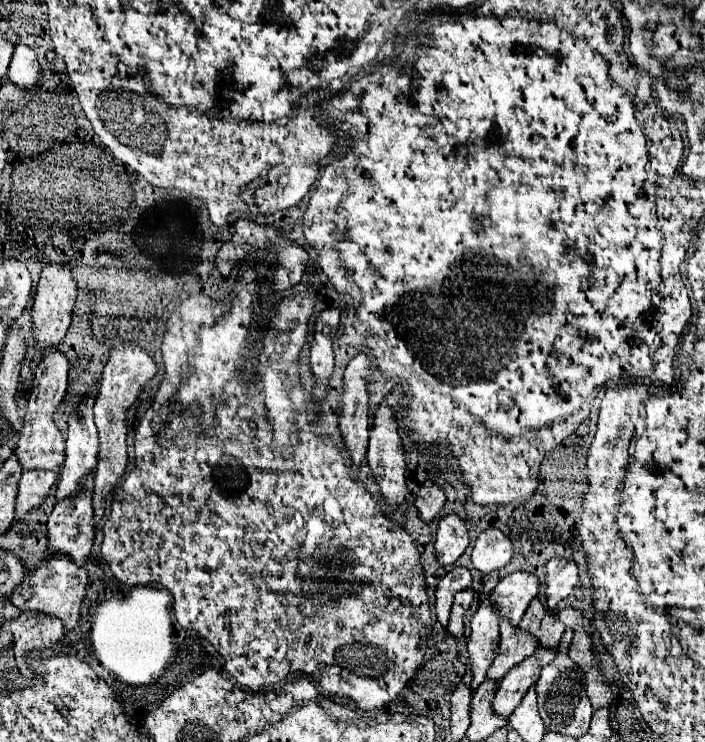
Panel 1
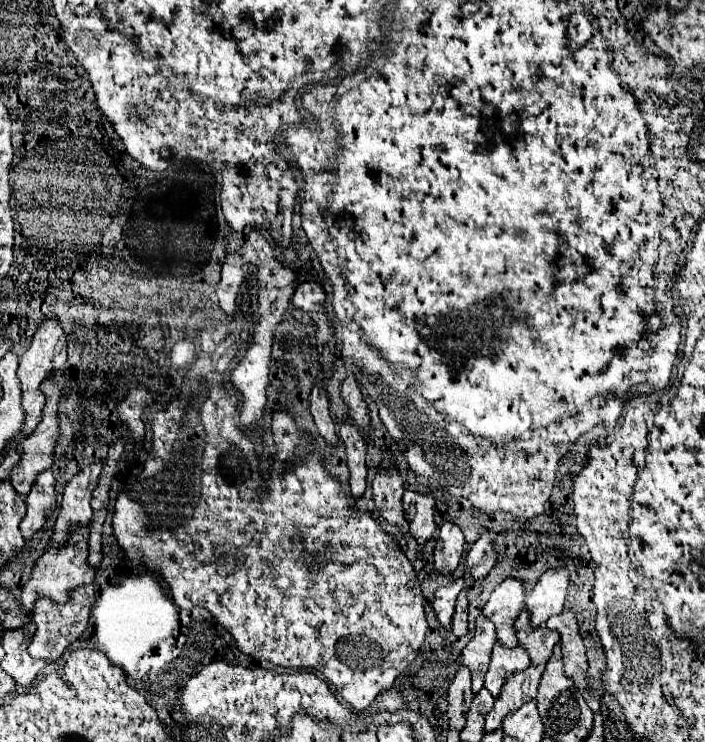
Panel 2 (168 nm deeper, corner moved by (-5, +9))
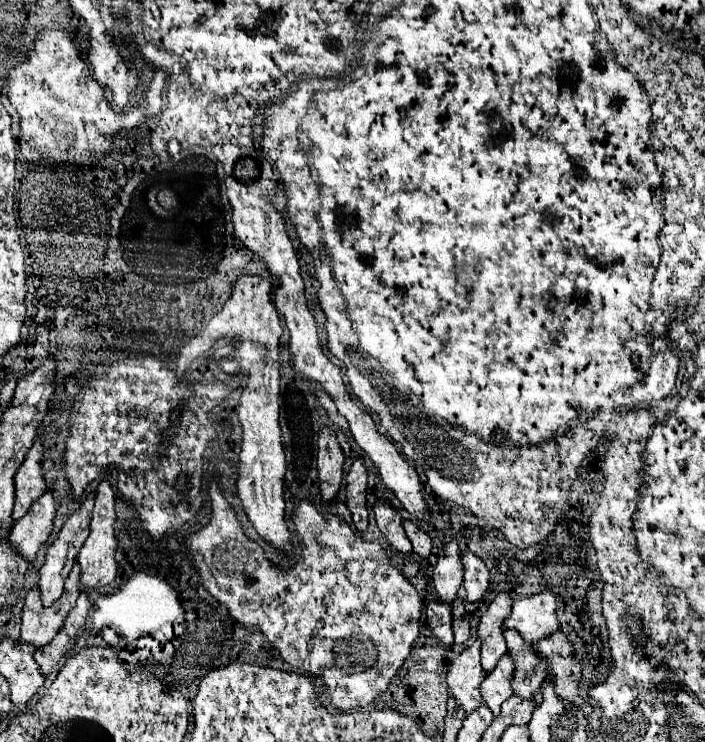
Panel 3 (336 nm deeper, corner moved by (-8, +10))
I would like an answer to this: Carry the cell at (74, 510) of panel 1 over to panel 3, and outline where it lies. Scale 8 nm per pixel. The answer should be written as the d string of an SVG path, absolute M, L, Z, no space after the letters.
M74 562L66 582L64 582L64 594L60 600L56 600L52 606L44 606L40 598L40 588L34 586L26 598L22 608L22 640L28 644L34 644L36 648L48 644L56 632L62 628L66 614L74 608L76 598L80 596L80 564Z

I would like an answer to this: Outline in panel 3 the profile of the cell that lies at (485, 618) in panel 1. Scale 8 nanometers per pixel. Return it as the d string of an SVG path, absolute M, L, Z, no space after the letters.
M474 642L464 648L448 666L448 688L456 702L470 714L482 704L480 684L486 678L486 672L480 664L480 644Z

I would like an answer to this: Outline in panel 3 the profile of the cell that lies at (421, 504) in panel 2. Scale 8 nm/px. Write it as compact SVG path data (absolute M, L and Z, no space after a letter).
M410 520L404 522L404 528L406 528L408 538L412 540L414 552L416 552L420 558L428 558L430 552L432 552L432 538L430 538L424 530L420 530L420 526L416 526L416 524L410 522Z

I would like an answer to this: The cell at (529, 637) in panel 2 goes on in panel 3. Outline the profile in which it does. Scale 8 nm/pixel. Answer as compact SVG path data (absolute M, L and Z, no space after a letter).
M508 628L504 632L504 638L508 642L508 652L516 660L516 672L512 680L512 688L518 696L532 700L532 696L540 690L540 684L544 682L548 674L548 660L542 658L534 644L528 644L520 632Z

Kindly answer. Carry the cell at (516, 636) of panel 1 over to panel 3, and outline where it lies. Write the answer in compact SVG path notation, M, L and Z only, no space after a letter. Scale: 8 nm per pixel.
M508 654L502 656L500 662L496 664L496 668L488 674L488 678L480 686L482 700L494 712L494 716L500 714L502 702L514 694L514 690L512 690L514 668L516 668L516 664L514 664L512 656L508 656Z

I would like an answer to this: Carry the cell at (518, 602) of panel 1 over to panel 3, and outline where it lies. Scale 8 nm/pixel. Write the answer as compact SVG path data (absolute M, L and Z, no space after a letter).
M500 592L480 618L478 636L482 640L482 664L486 672L490 672L496 662L508 652L502 622L512 612L512 602L514 600L508 592Z

